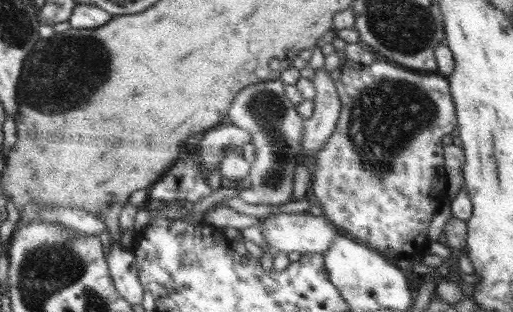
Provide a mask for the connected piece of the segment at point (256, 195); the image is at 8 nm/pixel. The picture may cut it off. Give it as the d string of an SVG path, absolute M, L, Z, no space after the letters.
M280 79L248 85L237 93L229 108L229 121L235 127L245 129L255 147L255 160L250 165L246 186L240 188L219 187L211 195L192 205L191 215L194 221L203 222L203 213L215 203L225 199L239 197L245 203L264 205L266 208L282 204L293 195L295 169L302 165L301 143L303 143L303 118L297 113L296 105L285 96L285 85Z

